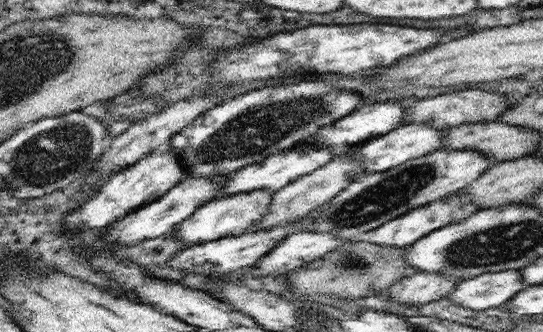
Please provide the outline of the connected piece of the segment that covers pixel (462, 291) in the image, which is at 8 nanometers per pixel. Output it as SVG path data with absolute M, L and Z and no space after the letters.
M520 271L488 272L472 279L458 281L445 297L457 306L482 311L505 306L506 302L524 287Z

